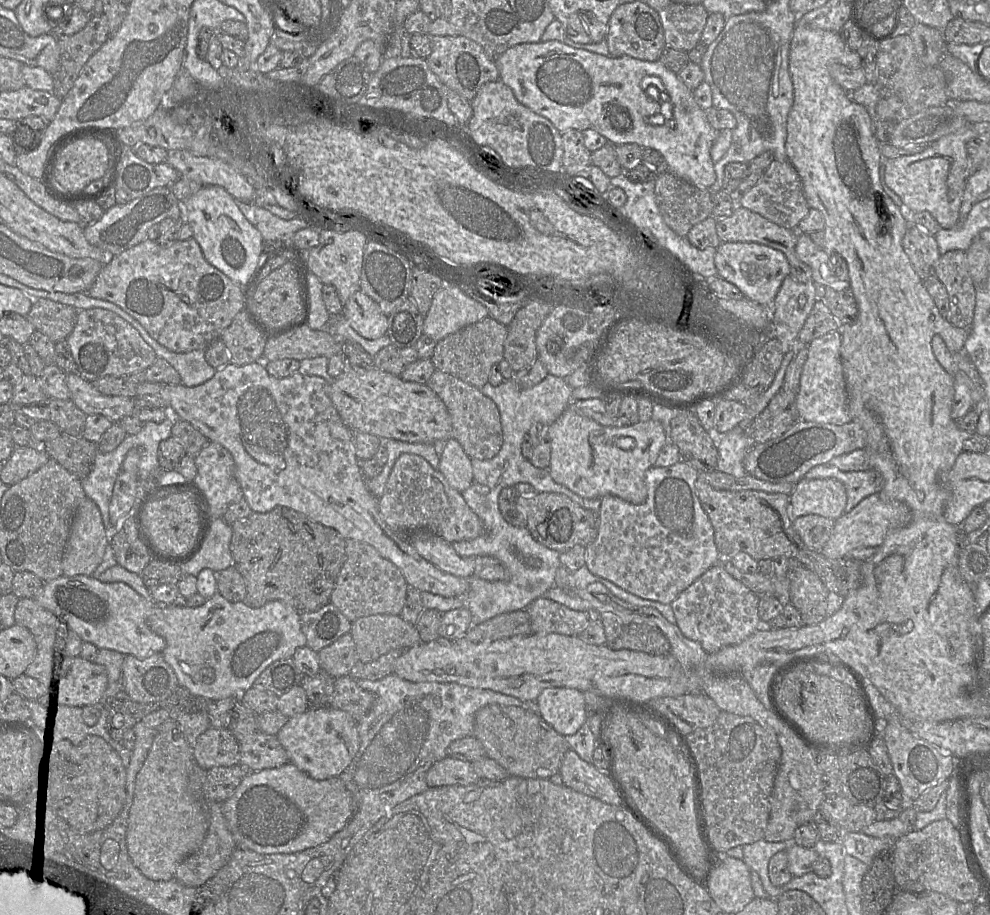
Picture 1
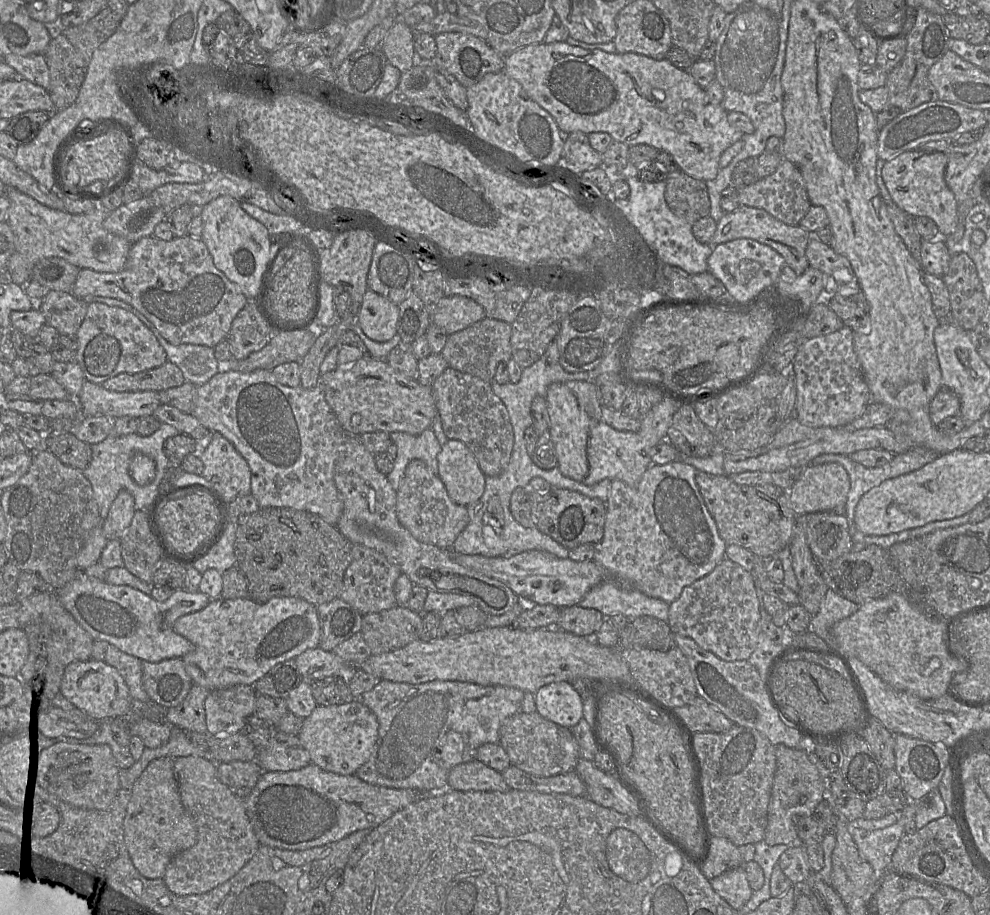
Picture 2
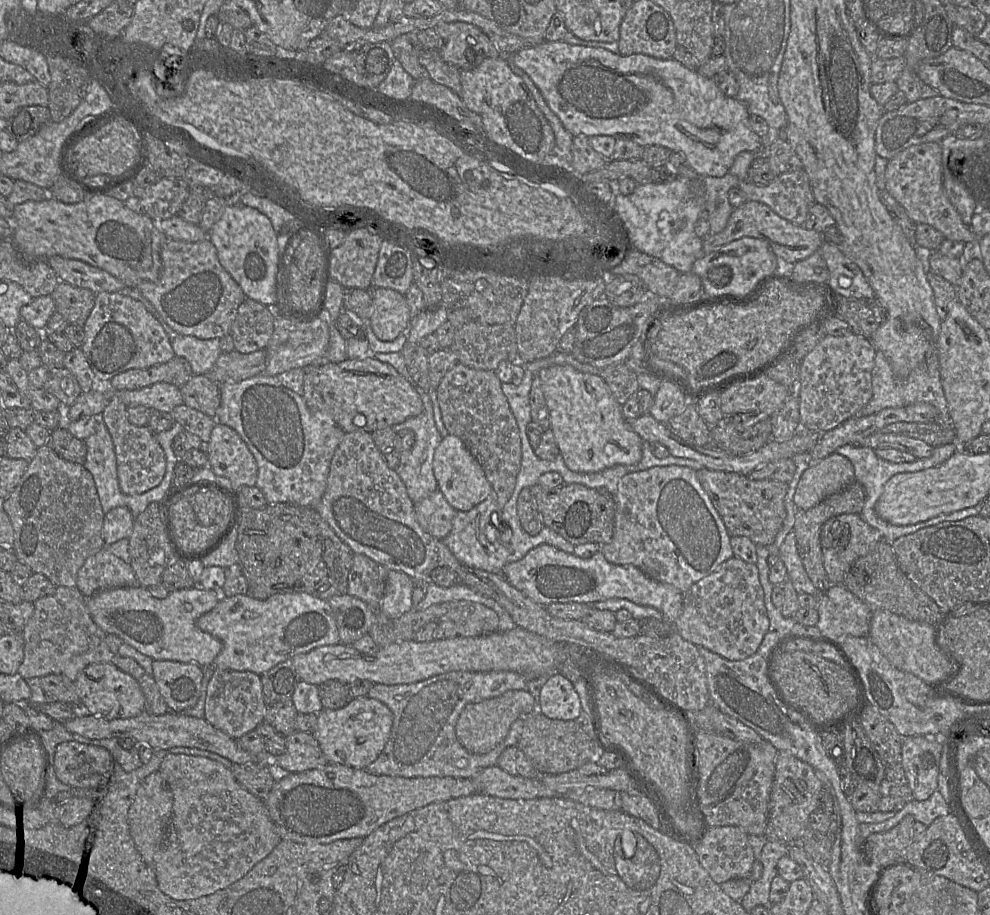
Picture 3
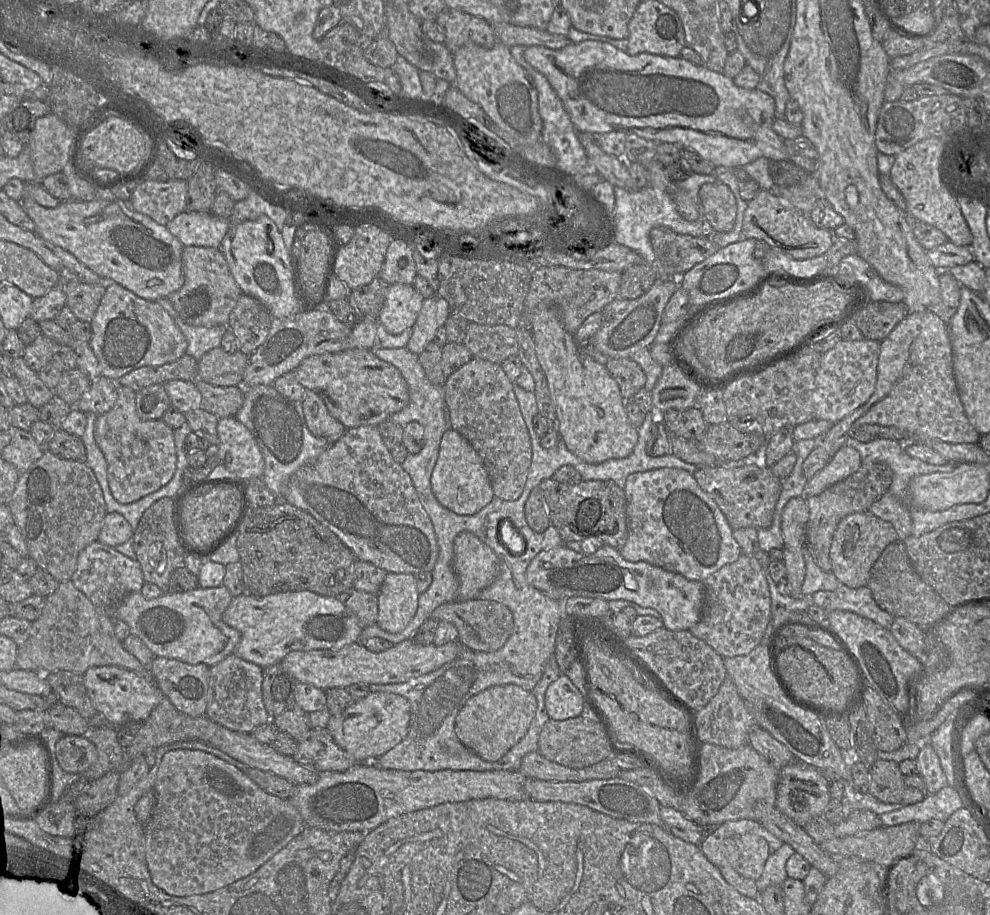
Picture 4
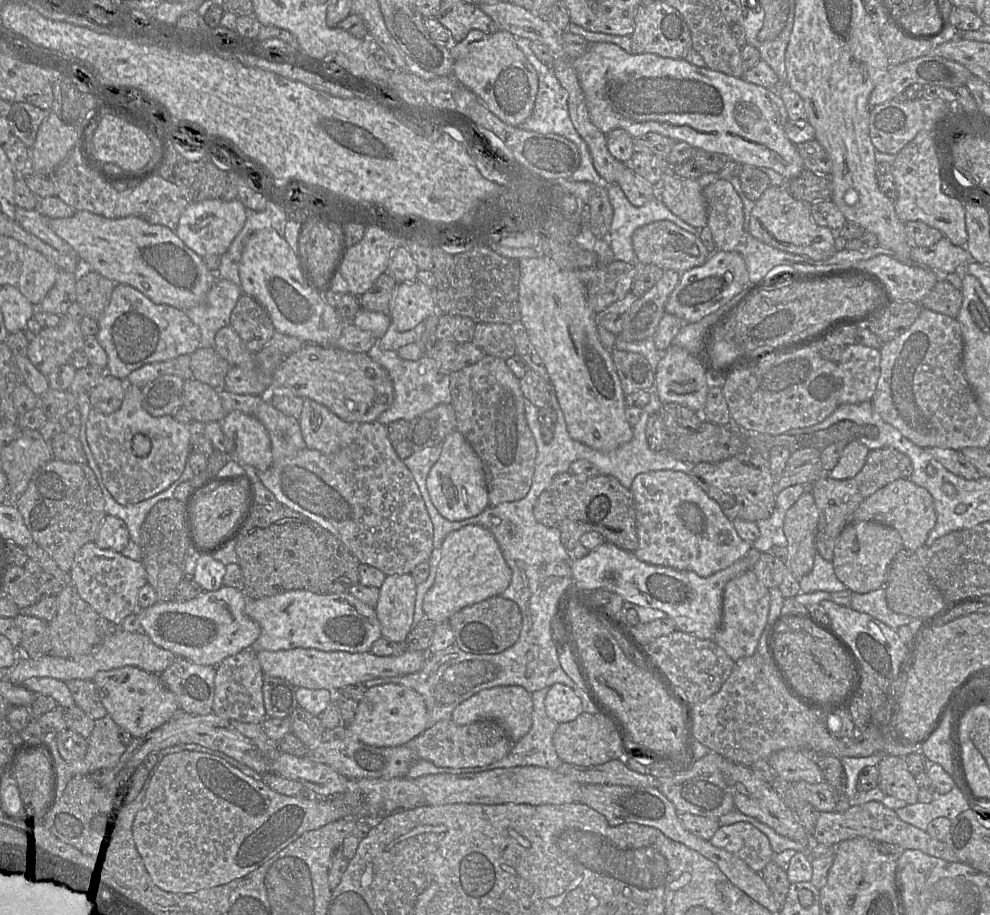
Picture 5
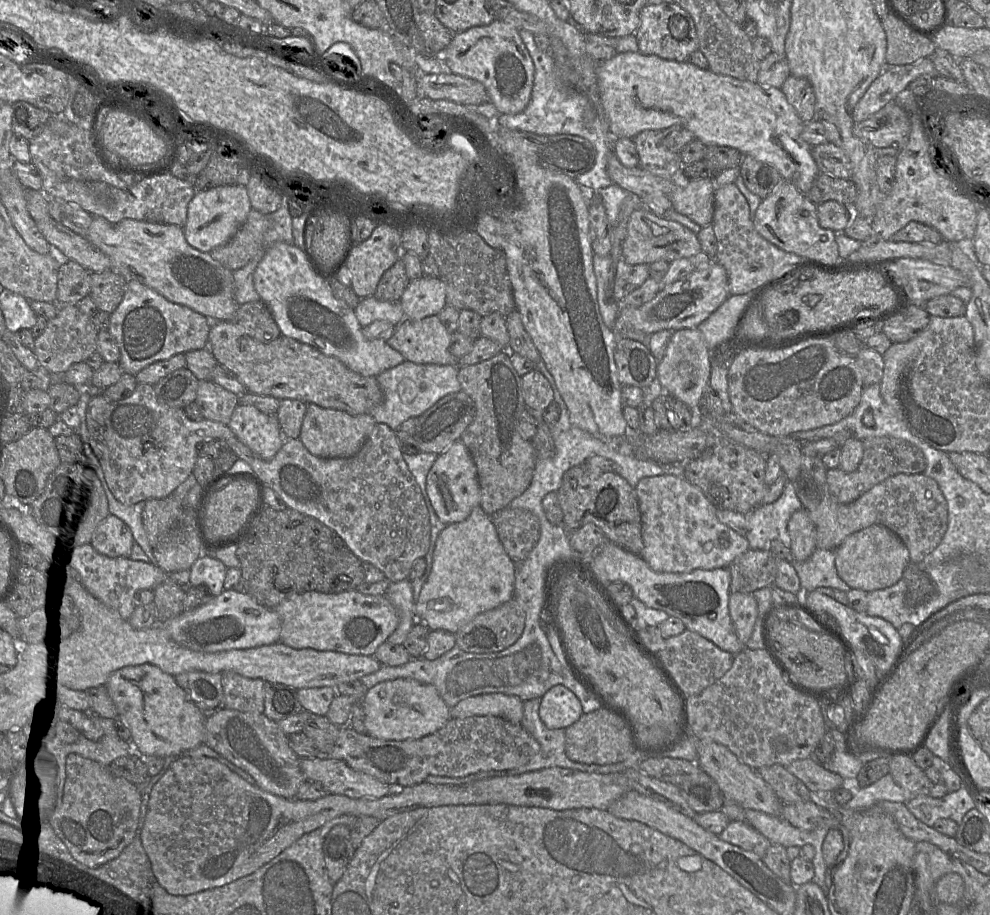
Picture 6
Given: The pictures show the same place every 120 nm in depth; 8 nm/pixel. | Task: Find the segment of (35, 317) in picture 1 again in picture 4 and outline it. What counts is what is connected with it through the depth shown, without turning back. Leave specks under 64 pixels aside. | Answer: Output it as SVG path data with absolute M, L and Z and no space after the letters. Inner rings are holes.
M78 281L64 282L66 305L78 320L91 322L106 291L104 284L88 284Z

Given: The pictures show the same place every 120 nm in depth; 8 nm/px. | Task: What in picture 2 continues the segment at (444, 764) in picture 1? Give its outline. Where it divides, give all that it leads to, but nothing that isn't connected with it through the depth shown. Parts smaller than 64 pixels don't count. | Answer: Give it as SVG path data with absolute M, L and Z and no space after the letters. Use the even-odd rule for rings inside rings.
M476 759L453 767L448 774L447 782L449 789L457 791L507 792L510 790L500 772Z

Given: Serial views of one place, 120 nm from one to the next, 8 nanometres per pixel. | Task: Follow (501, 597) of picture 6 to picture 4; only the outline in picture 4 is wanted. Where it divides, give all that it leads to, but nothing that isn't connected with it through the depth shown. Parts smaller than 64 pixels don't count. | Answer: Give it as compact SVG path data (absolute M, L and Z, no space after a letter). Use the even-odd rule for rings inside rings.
M471 532L456 536L452 566L459 581L456 601L476 598L494 582L499 572L496 554Z

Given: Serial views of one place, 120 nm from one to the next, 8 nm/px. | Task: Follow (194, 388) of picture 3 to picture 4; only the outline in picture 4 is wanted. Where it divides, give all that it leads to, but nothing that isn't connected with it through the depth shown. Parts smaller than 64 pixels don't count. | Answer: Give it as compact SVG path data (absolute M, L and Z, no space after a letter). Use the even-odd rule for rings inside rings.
M201 379L195 384L202 396L201 409L219 419L235 416L244 401L244 386L214 386Z

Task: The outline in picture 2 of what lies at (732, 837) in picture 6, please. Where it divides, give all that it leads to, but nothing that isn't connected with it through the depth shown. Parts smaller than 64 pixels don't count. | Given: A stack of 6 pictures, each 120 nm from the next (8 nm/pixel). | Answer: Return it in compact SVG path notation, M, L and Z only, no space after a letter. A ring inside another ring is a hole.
M713 837L706 862L701 872L710 881L721 874L743 866L745 863L736 845L726 838Z

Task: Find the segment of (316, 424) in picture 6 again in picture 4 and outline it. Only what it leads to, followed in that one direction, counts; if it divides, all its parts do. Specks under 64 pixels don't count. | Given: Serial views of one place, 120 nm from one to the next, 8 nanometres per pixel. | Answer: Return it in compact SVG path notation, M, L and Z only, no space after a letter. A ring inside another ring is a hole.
M309 389L305 393L302 410L308 429L313 435L327 439L330 444L337 441L347 428L330 415L326 404L317 393Z

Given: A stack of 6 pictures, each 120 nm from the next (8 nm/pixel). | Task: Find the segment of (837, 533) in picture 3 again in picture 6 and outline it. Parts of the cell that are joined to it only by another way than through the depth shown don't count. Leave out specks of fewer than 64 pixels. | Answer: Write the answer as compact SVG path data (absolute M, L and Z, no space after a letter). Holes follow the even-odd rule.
M874 524L849 535L835 549L835 565L839 577L852 589L871 592L895 585L910 563L908 548L890 529Z

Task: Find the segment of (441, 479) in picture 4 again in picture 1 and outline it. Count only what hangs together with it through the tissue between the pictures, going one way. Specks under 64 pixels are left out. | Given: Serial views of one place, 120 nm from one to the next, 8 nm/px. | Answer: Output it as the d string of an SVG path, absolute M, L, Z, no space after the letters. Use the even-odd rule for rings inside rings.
M454 438L446 441L443 453L440 456L438 470L443 474L449 485L460 493L467 490L472 484L471 458Z

